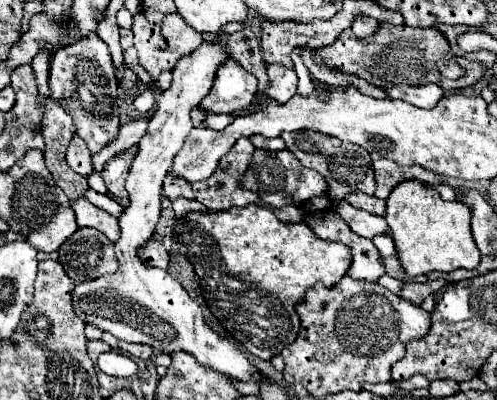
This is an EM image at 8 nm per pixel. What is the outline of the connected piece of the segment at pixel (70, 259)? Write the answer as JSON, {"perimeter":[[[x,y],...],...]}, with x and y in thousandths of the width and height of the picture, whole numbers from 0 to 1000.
{"perimeter":[[[157,573],[141,603],[125,608],[117,638],[133,688],[149,708],[185,703],[237,673],[225,603],[193,573]]]}

